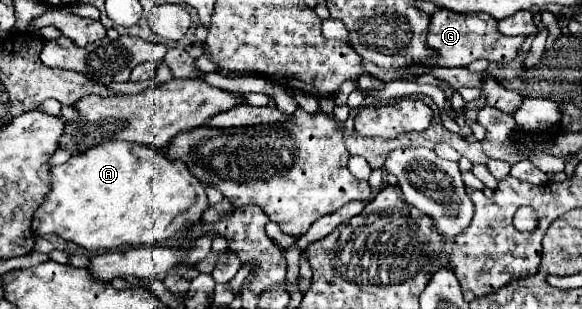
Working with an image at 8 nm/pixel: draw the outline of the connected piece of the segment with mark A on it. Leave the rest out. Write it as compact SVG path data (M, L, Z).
M104 142L104 144L98 144L82 154L76 154L72 156L68 162L60 164L60 166L54 166L50 170L50 192L44 196L42 200L42 206L38 206L38 210L34 212L34 220L32 220L32 230L34 234L38 236L44 236L44 234L56 234L68 242L74 242L86 250L114 250L114 248L120 248L120 246L154 246L156 242L162 242L162 240L168 240L172 236L178 236L182 230L184 230L184 224L196 224L202 216L202 212L208 208L208 202L206 202L206 194L204 194L204 188L202 184L188 172L188 168L182 164L182 162L170 162L162 152L158 150L152 150L150 146L134 146L132 142Z

